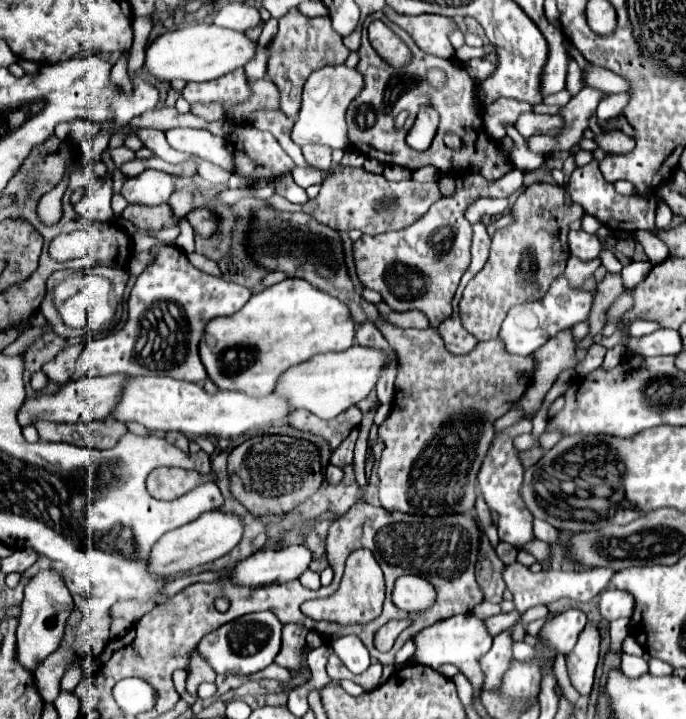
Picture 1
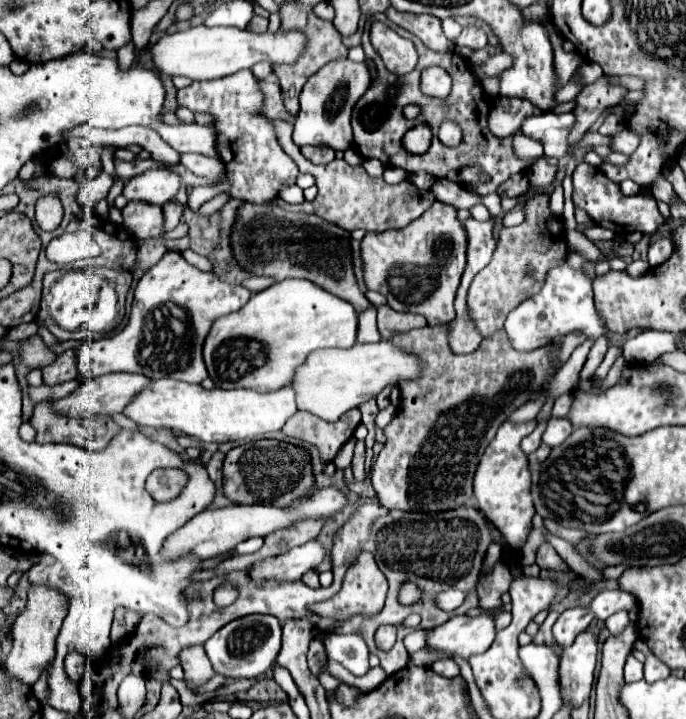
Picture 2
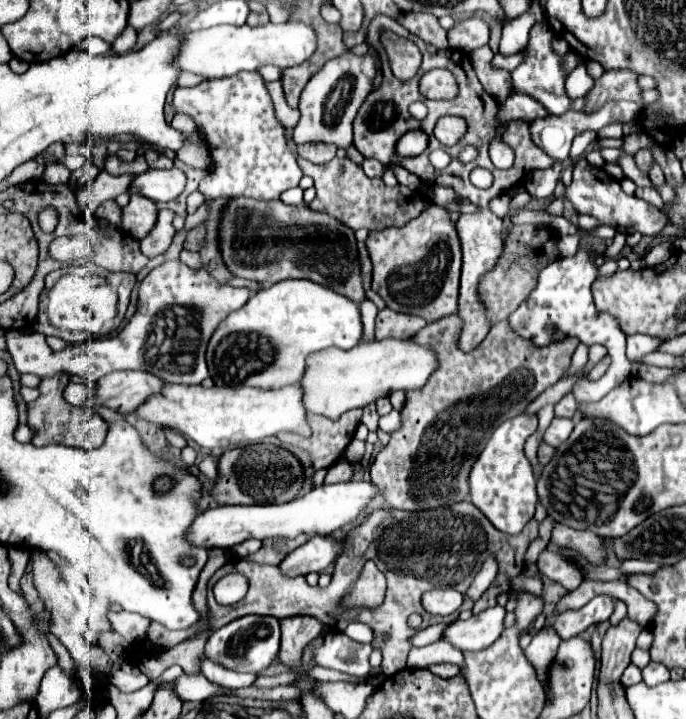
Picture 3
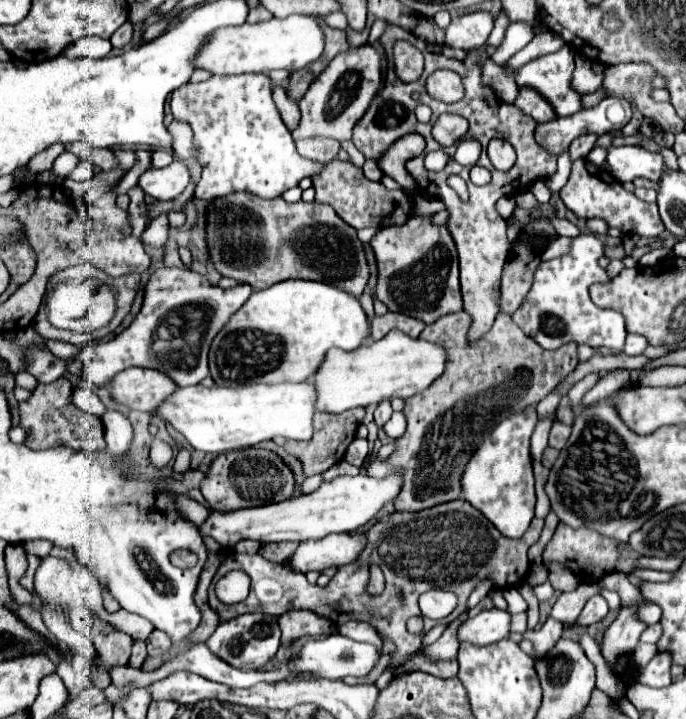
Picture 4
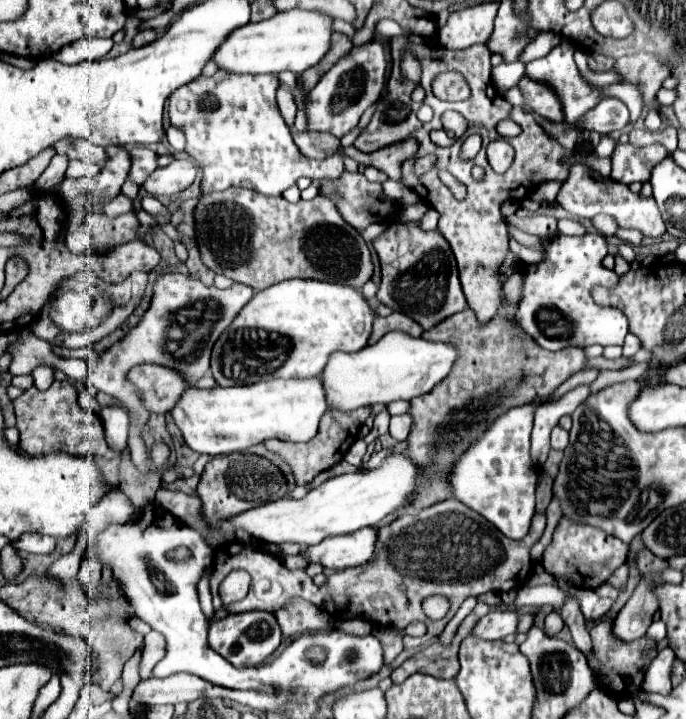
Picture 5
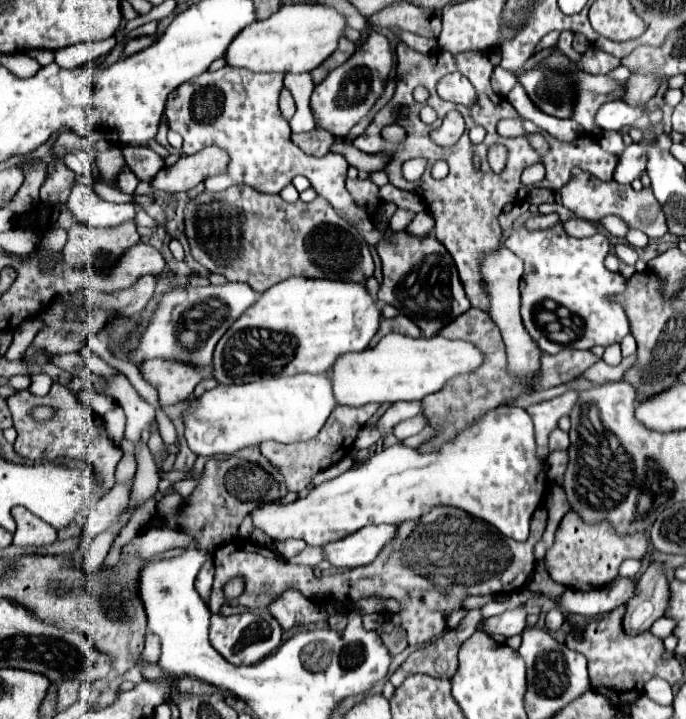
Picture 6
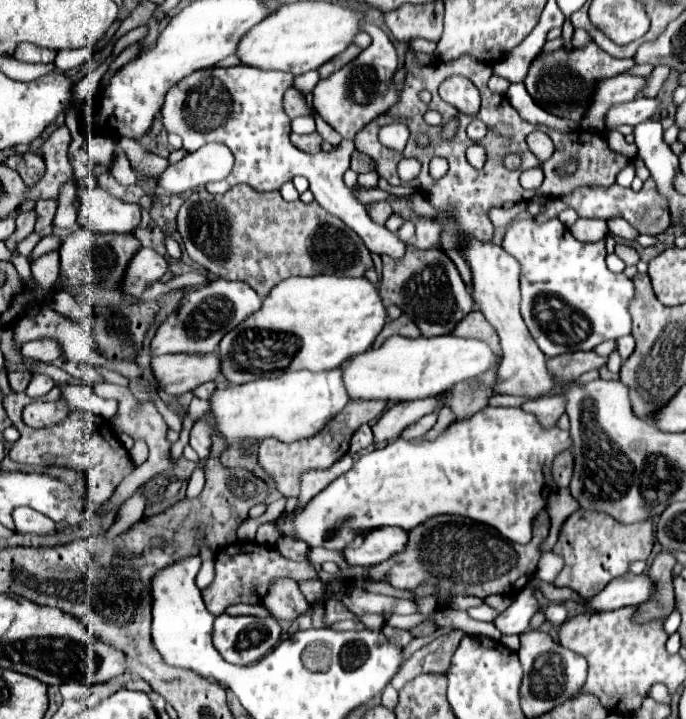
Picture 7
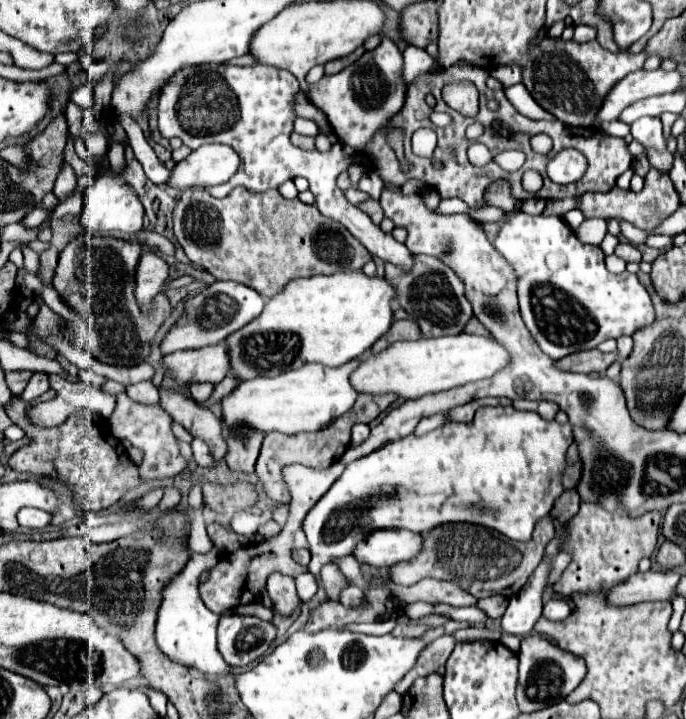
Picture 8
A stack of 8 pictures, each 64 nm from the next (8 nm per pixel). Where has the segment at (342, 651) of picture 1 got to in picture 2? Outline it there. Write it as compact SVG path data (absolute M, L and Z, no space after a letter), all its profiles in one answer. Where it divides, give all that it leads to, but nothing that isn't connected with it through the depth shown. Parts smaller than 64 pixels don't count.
M328 634L324 638L326 654L332 660L338 660L344 668L352 670L356 676L368 672L368 646L356 634Z

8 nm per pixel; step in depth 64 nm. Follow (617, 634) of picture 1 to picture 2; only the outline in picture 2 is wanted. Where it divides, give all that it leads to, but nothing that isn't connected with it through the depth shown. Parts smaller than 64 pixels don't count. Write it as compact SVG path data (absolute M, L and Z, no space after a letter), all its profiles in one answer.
M618 612L618 614L614 614L614 616L610 616L610 618L606 620L606 626L608 626L610 634L622 632L622 628L626 628L626 624L630 624L630 618L628 618L626 612Z

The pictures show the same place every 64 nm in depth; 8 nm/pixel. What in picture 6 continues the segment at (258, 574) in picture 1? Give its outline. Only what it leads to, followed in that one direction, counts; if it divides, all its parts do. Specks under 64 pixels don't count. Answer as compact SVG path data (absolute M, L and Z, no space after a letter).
M392 524L366 526L334 544L324 544L322 550L334 568L358 568L370 564L394 536L396 526Z

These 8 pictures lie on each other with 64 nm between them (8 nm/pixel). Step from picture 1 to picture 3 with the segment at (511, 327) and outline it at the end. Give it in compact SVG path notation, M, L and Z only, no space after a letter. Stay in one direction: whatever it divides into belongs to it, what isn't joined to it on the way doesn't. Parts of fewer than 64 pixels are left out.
M582 242L576 256L548 264L540 272L536 290L508 318L514 332L522 340L530 340L534 346L548 346L554 340L578 336L580 342L584 342L588 346L602 344L608 348L608 352L612 356L612 364L608 368L608 372L600 380L594 380L594 382L586 377L579 379L572 388L576 402L596 402L596 400L604 398L612 388L622 384L622 380L626 380L626 376L630 376L630 370L632 370L632 364L624 354L626 336L618 328L618 320L610 314L598 312L594 306L590 286L598 278L598 268L590 262L590 256L594 256L592 248L586 242Z

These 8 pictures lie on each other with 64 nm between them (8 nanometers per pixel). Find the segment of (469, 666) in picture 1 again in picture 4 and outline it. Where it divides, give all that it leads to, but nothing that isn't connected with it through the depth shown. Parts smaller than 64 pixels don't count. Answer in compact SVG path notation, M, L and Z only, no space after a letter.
M484 610L474 618L468 618L458 626L456 638L458 642L468 642L474 646L494 644L510 634L510 614L506 610Z

